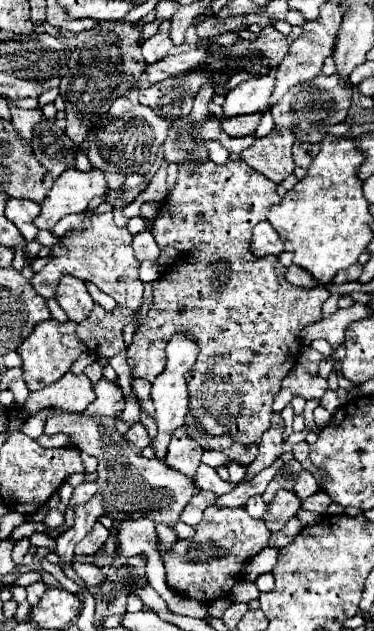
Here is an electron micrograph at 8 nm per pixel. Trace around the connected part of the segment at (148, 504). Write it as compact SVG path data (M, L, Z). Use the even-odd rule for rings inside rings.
M54 410L44 426L46 434L64 432L70 436L72 444L78 444L78 448L94 458L98 458L98 492L92 496L90 502L80 504L76 508L76 522L70 530L60 534L56 538L56 552L60 556L60 568L64 570L66 564L72 564L74 560L74 544L80 542L92 528L92 524L100 516L112 518L116 524L124 520L140 520L150 518L152 522L162 522L170 528L178 522L178 514L186 506L186 502L198 492L198 486L188 476L174 472L166 462L160 462L158 458L144 458L136 452L132 452L130 444L124 436L120 436L114 430L114 418L98 418L90 420L80 414L72 412L58 412Z

